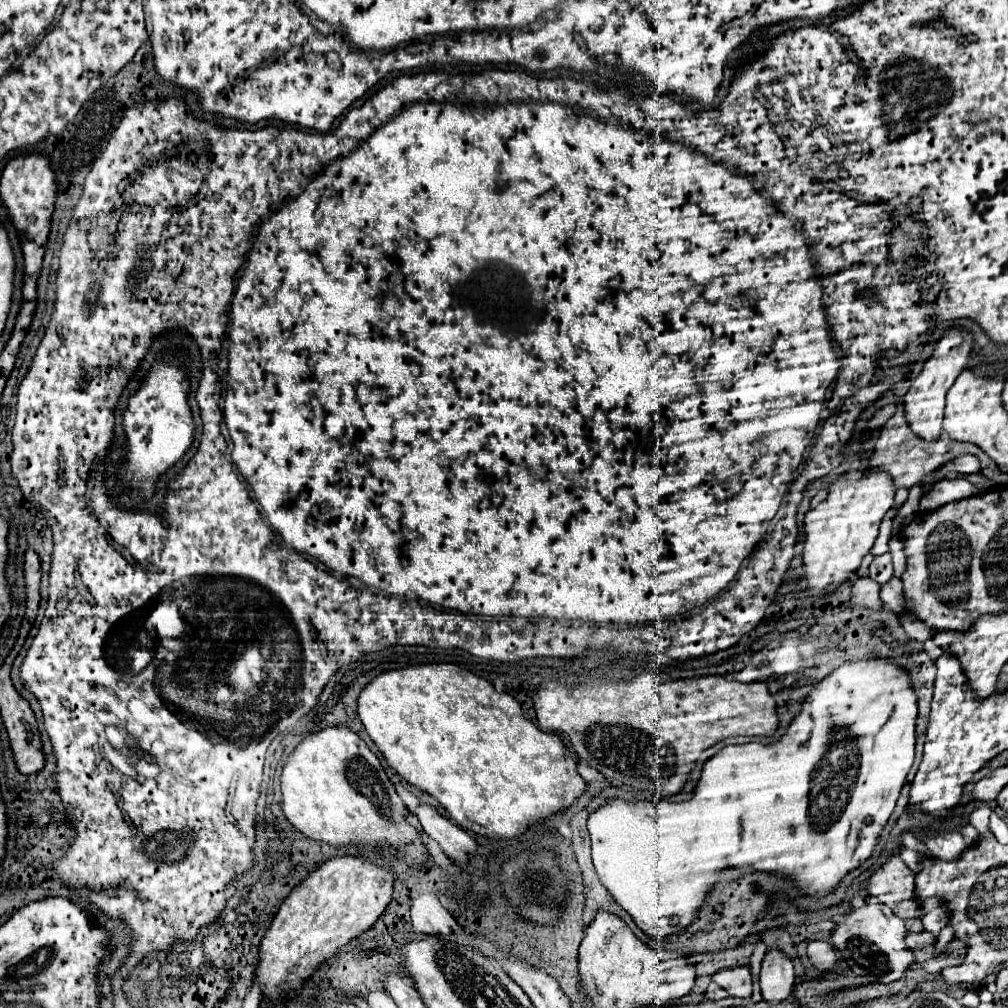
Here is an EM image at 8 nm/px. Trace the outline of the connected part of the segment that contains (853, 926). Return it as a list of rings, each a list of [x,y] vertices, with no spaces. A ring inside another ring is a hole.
[[[867,902],[863,908],[851,910],[847,914],[847,922],[837,924],[831,934],[831,944],[841,952],[853,974],[871,978],[873,982],[891,984],[895,980],[901,980],[905,978],[905,972],[915,964],[915,956],[905,944],[905,936],[909,934],[905,920],[897,918],[885,904]]]

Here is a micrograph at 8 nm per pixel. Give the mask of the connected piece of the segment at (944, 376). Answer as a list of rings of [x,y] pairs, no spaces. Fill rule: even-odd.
[[[951,328],[945,332],[945,336],[937,342],[937,348],[933,352],[933,358],[929,358],[923,366],[923,372],[917,376],[909,392],[903,396],[903,408],[905,418],[915,436],[921,440],[937,440],[941,436],[941,422],[943,422],[943,410],[945,410],[945,394],[953,386],[955,378],[961,374],[969,360],[969,352],[973,346],[973,338],[967,330]]]

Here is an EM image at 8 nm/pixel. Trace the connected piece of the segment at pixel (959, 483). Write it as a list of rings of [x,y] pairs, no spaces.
[[[953,478],[953,480],[941,480],[937,482],[929,494],[921,498],[921,512],[937,510],[949,502],[957,502],[961,498],[967,498],[973,490],[973,484],[967,478]]]

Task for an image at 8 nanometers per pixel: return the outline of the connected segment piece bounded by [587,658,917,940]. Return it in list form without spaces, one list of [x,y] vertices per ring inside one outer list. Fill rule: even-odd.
[[[863,658],[859,662],[845,662],[831,676],[815,684],[815,692],[801,704],[801,714],[791,722],[787,734],[777,744],[763,746],[751,742],[725,746],[715,758],[707,760],[691,800],[681,804],[609,800],[587,820],[593,866],[601,884],[633,918],[637,928],[655,940],[665,940],[689,928],[719,880],[719,872],[725,868],[749,868],[751,872],[769,872],[785,878],[785,870],[787,874],[791,872],[793,876],[803,876],[803,872],[811,866],[819,864],[829,870],[841,866],[843,860],[849,862],[849,858],[851,870],[863,866],[863,862],[871,858],[881,830],[893,814],[901,788],[905,786],[905,778],[913,766],[917,698],[909,682],[909,672],[889,660]],[[835,730],[845,730],[845,738],[853,738],[857,742],[857,754],[861,758],[857,790],[853,790],[853,796],[839,814],[839,820],[825,832],[819,832],[809,824],[807,816],[809,782],[811,772],[819,766],[835,742]]]

